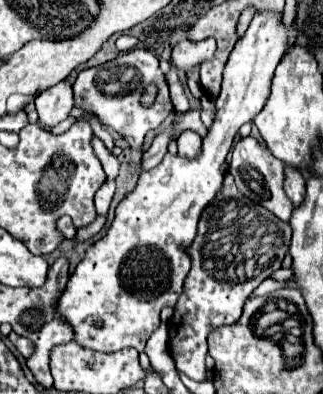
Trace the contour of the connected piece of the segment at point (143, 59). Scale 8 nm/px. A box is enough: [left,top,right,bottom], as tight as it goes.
[73,48,173,172]

